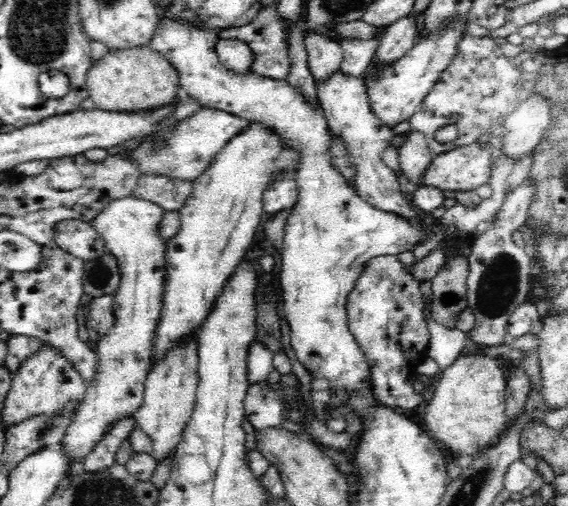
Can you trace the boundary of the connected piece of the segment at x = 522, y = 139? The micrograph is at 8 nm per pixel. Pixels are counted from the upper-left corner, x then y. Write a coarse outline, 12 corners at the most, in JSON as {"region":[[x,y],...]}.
{"region":[[532,94],[505,118],[503,155],[517,162],[541,142],[549,102]]}

